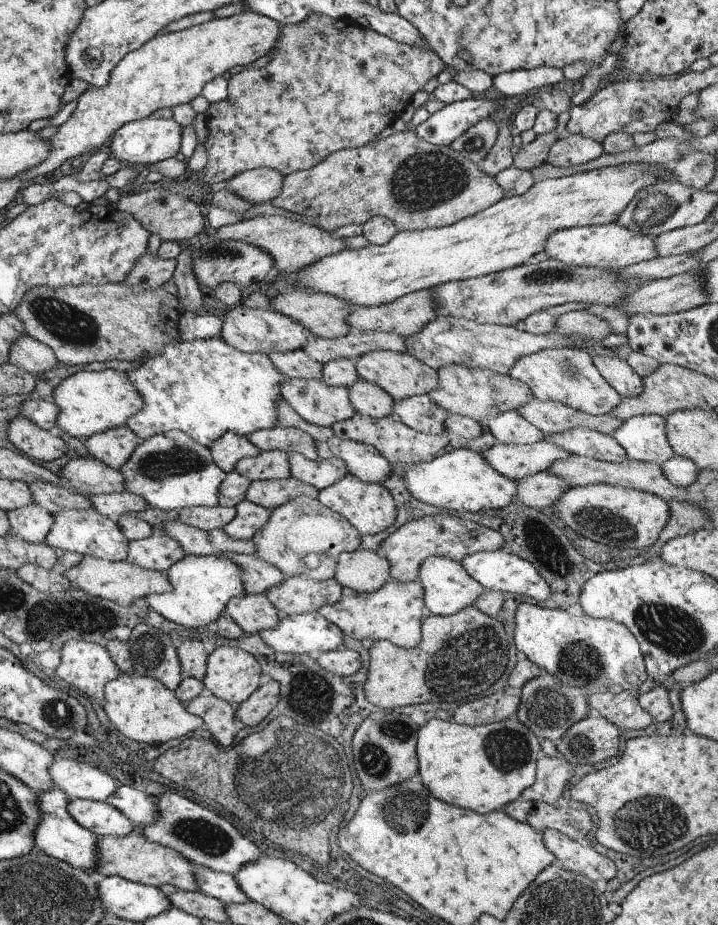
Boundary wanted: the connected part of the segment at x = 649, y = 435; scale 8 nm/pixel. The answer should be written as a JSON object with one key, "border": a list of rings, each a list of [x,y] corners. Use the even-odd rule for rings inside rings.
{"border":[[[657,414],[638,415],[625,420],[623,425],[614,432],[613,437],[624,448],[630,461],[663,465],[676,455],[667,437],[665,422],[665,417]]]}

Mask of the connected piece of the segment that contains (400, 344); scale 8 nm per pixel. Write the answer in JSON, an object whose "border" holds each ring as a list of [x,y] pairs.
{"border":[[[352,330],[347,335],[331,339],[314,337],[302,350],[323,365],[334,359],[349,358],[355,361],[362,355],[374,351],[406,353],[406,341],[406,337],[399,334]]]}

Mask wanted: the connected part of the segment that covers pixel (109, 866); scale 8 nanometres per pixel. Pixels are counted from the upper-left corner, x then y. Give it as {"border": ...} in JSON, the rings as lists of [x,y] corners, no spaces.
{"border":[[[133,830],[123,837],[97,836],[97,851],[97,867],[94,871],[102,874],[102,876],[118,875],[126,880],[157,888],[160,885],[172,885],[185,891],[198,890],[193,877],[193,868],[196,865],[193,865],[182,854],[178,854],[170,847],[143,838],[138,831]]]}

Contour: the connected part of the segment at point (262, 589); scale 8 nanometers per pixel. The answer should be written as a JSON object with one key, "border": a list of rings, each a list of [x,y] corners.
{"border":[[[226,553],[224,555],[241,566],[241,581],[248,595],[264,595],[269,588],[282,584],[282,581],[286,579],[283,572],[280,572],[275,566],[260,557],[236,553]]]}

